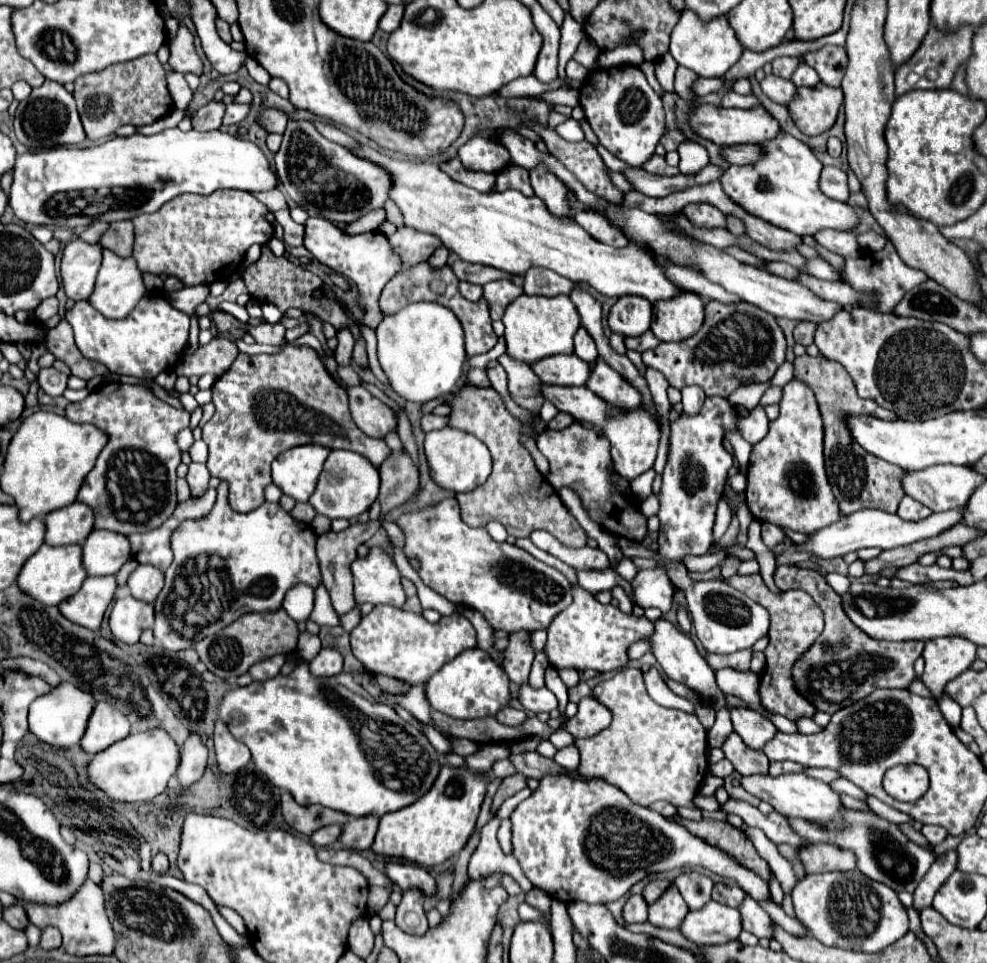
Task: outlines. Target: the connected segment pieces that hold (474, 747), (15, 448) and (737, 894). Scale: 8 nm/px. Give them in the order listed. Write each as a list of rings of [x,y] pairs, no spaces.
[[[451,739],[451,745],[453,745],[453,751],[463,757],[469,757],[469,755],[475,755],[477,751],[481,751],[481,747],[477,743],[467,741],[467,739]]]
[[[37,411],[23,419],[11,439],[1,473],[1,489],[15,499],[21,521],[31,521],[73,503],[107,441],[109,435],[101,429],[87,423],[73,423],[57,413]]]
[[[715,883],[713,887],[713,901],[719,901],[729,907],[739,907],[745,897],[745,891],[739,885],[731,883]]]

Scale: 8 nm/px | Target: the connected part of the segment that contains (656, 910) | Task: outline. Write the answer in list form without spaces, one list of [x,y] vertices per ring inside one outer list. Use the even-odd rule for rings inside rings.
[[[671,883],[669,893],[665,893],[665,897],[659,897],[653,905],[649,905],[649,923],[657,927],[677,929],[685,919],[687,911],[689,907],[685,905],[679,889],[675,887],[675,883]]]

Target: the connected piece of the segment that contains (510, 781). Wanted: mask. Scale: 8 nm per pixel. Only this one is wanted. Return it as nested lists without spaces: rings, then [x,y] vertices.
[[[521,773],[503,779],[501,785],[499,785],[499,789],[497,789],[497,793],[495,793],[495,797],[493,797],[493,807],[491,807],[491,811],[499,809],[499,805],[501,805],[507,797],[515,795],[517,791],[521,791],[521,789],[525,789],[525,787],[527,787],[527,777],[521,775]]]

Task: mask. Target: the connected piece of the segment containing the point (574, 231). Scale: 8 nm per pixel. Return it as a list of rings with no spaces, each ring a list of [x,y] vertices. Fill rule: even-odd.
[[[363,143],[349,151],[389,173],[389,199],[399,207],[405,225],[437,235],[447,249],[467,263],[481,263],[517,275],[523,275],[529,267],[545,267],[573,283],[585,281],[607,297],[641,295],[655,303],[683,293],[663,275],[649,251],[637,249],[637,245],[617,249],[595,241],[575,219],[551,215],[539,197],[525,197],[519,191],[481,193],[453,181],[433,163],[397,161]]]

